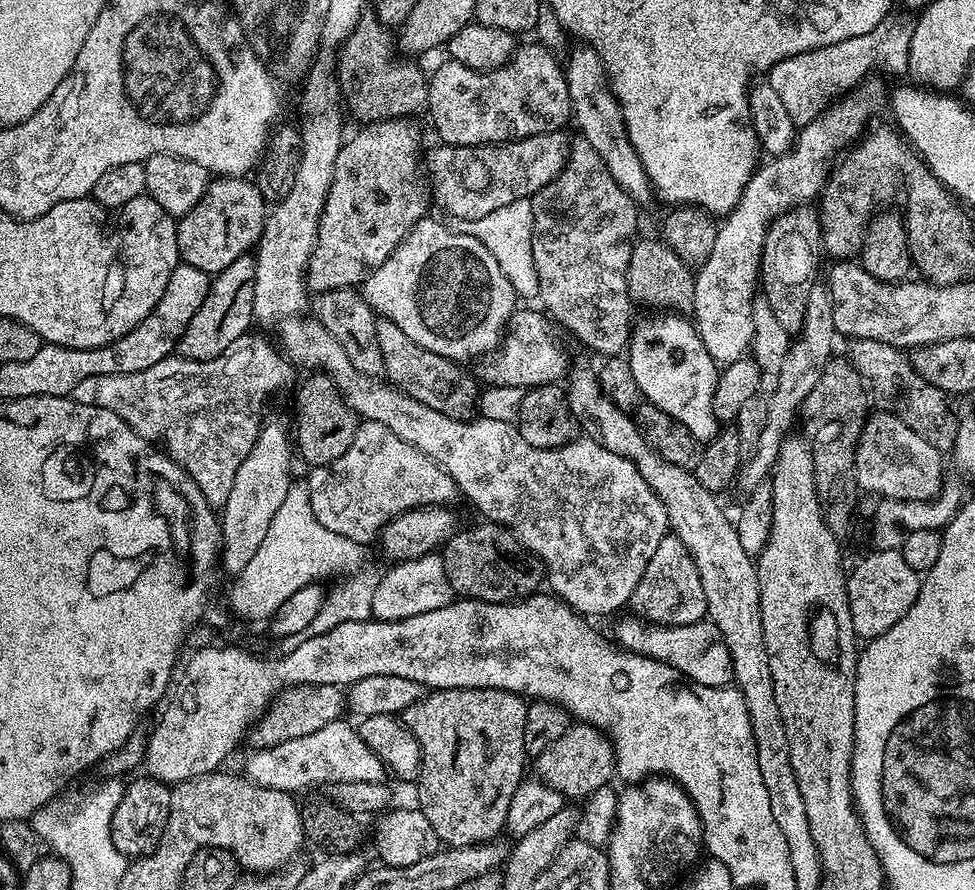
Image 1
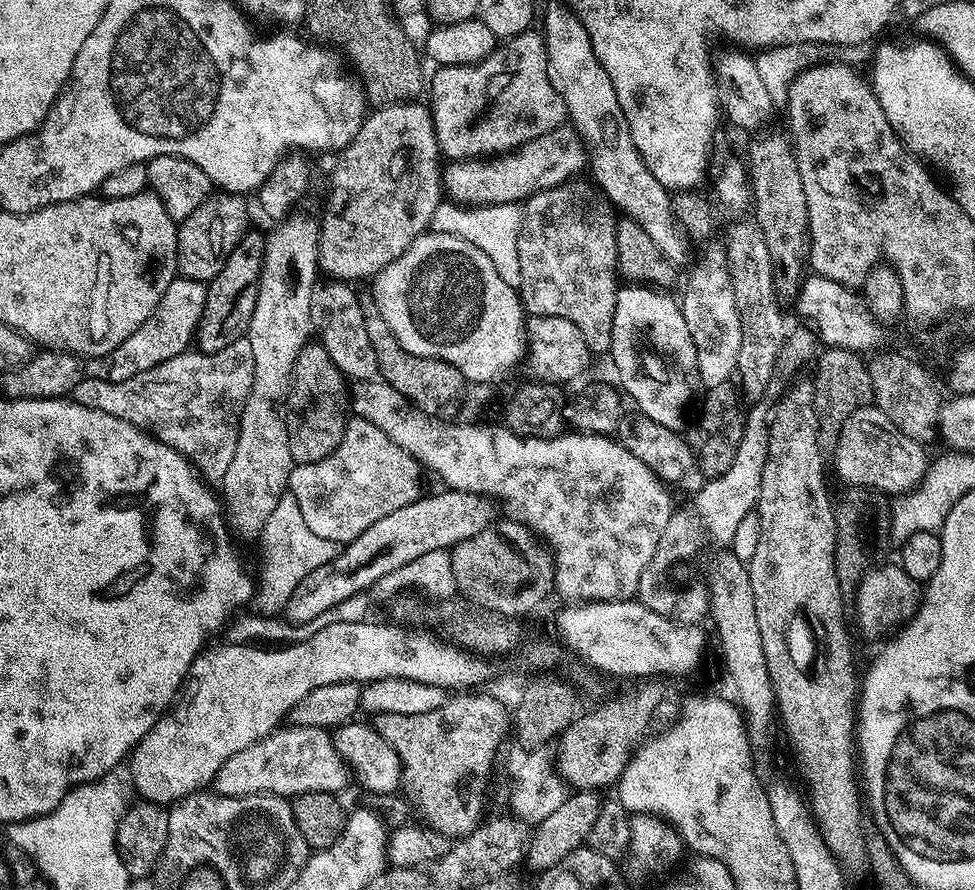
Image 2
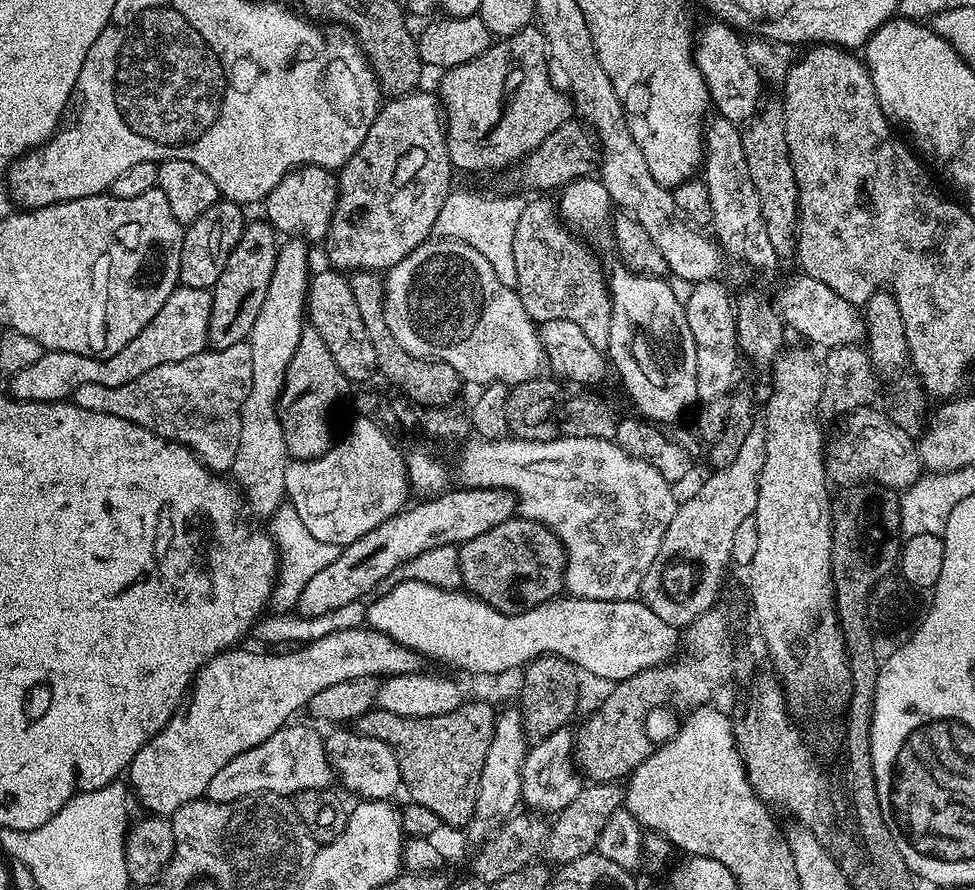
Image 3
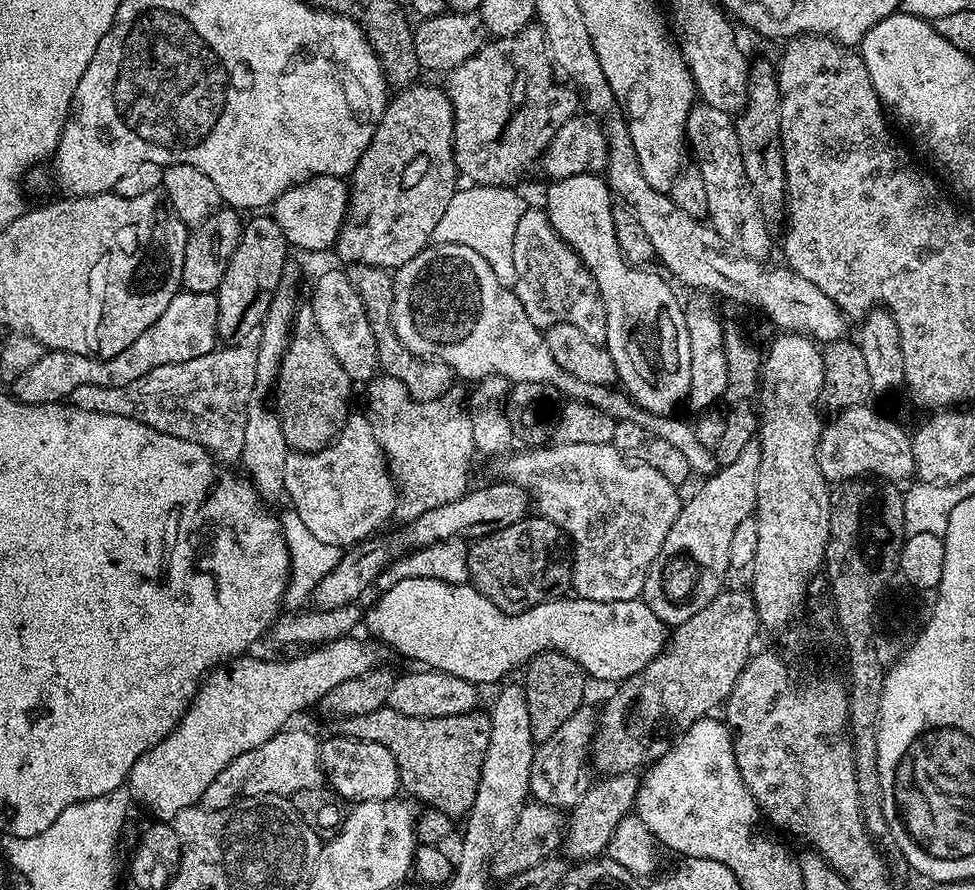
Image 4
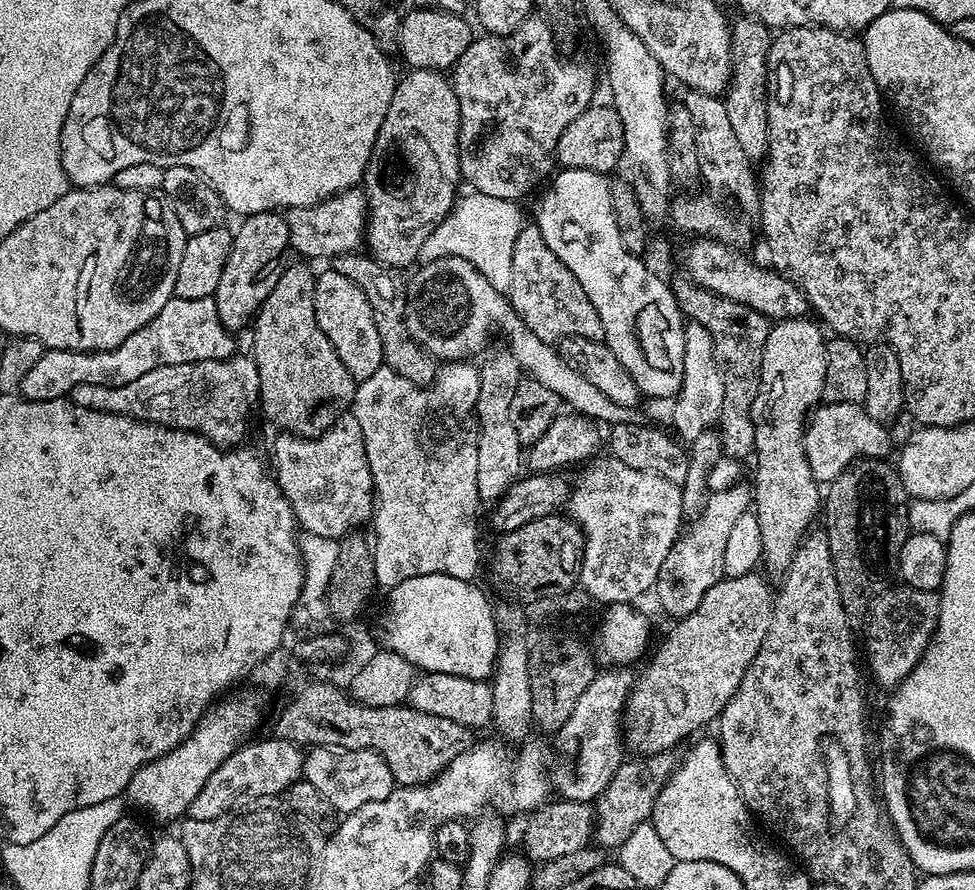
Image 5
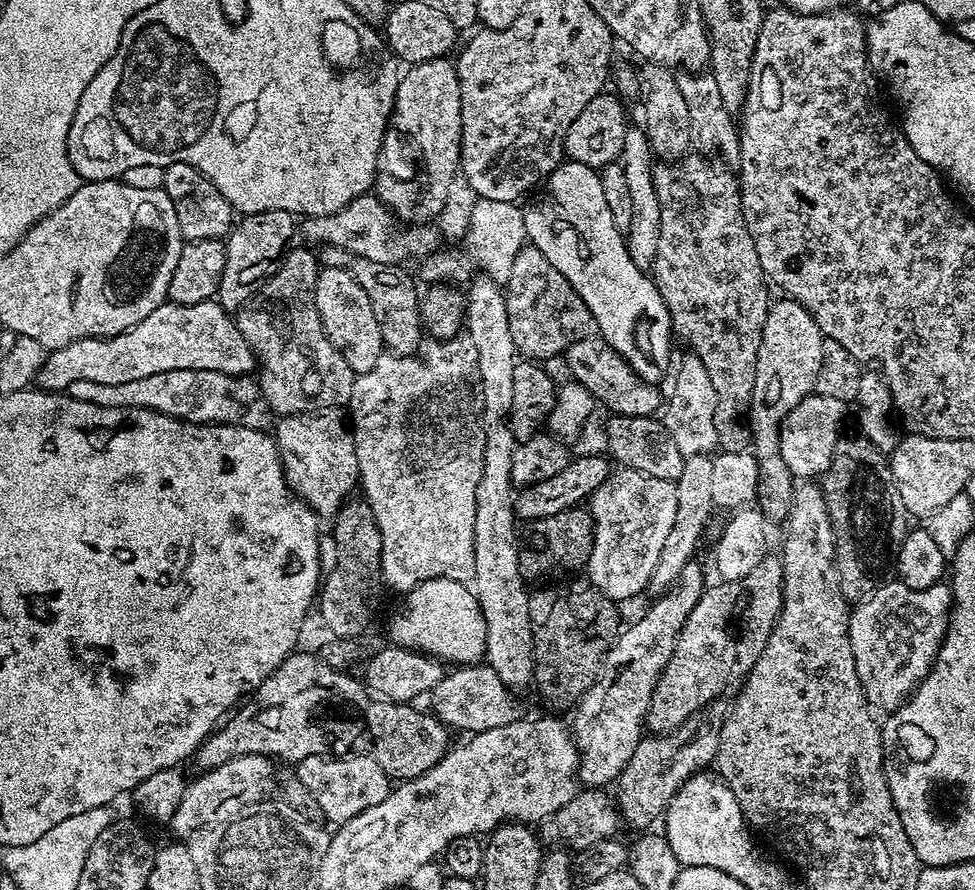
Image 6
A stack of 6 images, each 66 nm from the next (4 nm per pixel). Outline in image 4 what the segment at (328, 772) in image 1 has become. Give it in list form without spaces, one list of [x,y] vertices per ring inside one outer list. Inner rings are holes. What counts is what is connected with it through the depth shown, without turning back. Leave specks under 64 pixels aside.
[[[289,727],[283,732],[274,734],[270,742],[262,742],[255,750],[246,750],[210,786],[202,801],[205,808],[225,808],[245,796],[286,796],[291,798],[298,790],[317,787],[322,780],[320,767],[319,739],[315,740],[308,732],[300,728]]]

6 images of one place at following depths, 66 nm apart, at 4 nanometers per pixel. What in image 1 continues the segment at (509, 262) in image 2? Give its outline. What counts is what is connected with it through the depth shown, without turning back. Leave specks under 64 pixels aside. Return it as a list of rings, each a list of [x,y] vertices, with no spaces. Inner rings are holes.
[[[531,199],[515,200],[510,202],[510,206],[501,206],[500,209],[477,220],[453,216],[450,226],[455,232],[472,236],[478,242],[482,242],[482,246],[486,246],[486,250],[490,250],[490,254],[494,254],[494,262],[498,262],[498,266],[502,266],[502,274],[506,274],[506,278],[510,278],[510,282],[518,294],[537,291],[538,278],[532,258]]]

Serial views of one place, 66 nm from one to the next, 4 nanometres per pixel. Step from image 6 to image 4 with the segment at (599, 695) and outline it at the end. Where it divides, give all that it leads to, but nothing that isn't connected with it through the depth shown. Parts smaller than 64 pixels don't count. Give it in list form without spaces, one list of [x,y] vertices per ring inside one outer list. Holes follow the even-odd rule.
[[[581,706],[573,716],[566,718],[566,722],[562,722],[562,726],[558,726],[556,733],[535,745],[528,779],[528,791],[535,803],[571,810],[582,798],[582,794],[586,794],[590,787],[590,745],[596,735],[597,723],[597,713],[592,713],[588,706]]]

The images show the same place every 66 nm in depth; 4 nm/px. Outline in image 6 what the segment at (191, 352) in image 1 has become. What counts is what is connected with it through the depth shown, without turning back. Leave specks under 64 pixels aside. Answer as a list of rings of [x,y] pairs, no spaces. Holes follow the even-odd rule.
[[[286,210],[250,212],[235,221],[232,231],[226,237],[226,266],[222,270],[220,289],[215,294],[215,299],[229,314],[239,312],[240,307],[259,290],[260,285],[280,269],[280,262],[293,243],[291,240],[295,232],[297,235],[297,217]]]

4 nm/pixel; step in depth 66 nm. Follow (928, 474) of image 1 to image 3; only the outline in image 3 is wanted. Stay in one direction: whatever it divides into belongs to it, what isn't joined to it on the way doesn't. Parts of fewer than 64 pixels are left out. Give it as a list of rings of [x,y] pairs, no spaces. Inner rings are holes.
[[[864,406],[851,413],[847,417],[848,425],[844,428],[844,433],[836,440],[836,445],[831,445],[826,456],[826,471],[833,481],[836,480],[840,486],[855,486],[865,482],[881,484],[883,488],[893,490],[903,490],[911,486],[922,475],[922,465],[920,463],[920,450],[917,441],[908,436],[906,430],[900,429],[885,415],[883,411],[875,412],[875,407]]]

